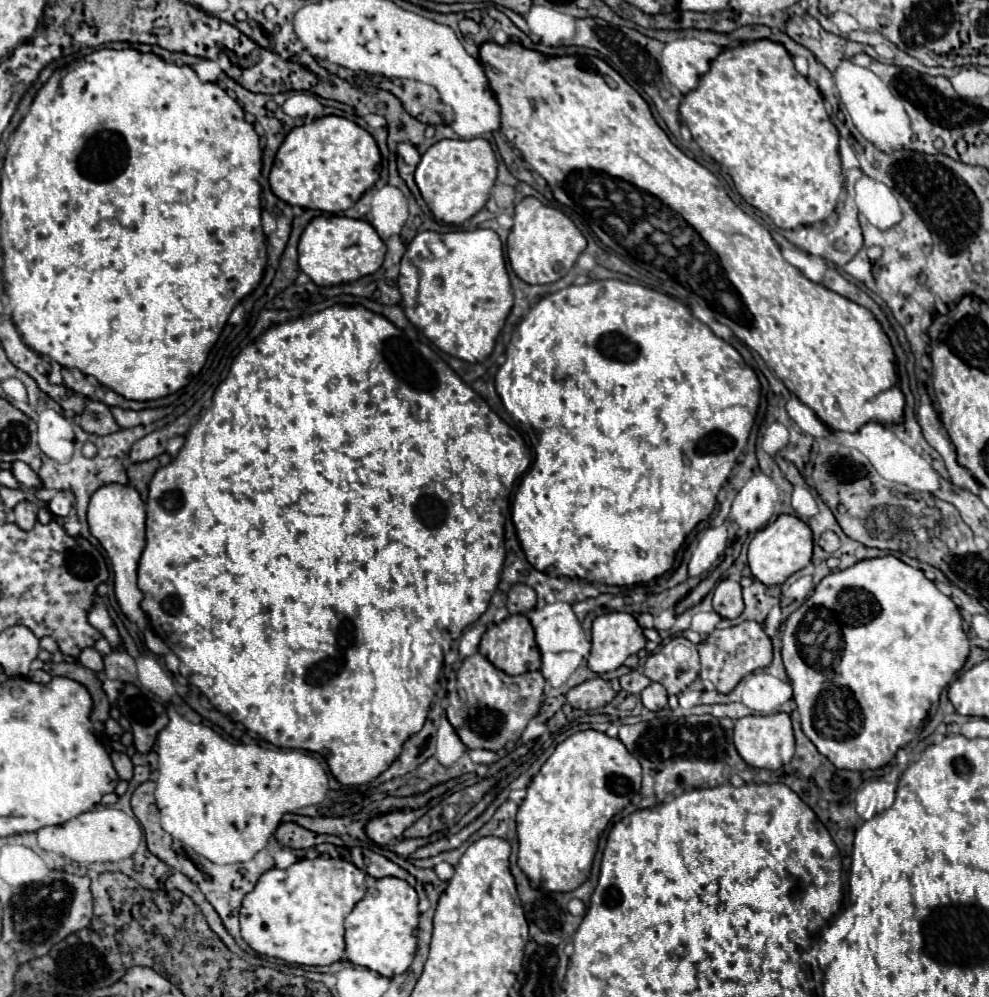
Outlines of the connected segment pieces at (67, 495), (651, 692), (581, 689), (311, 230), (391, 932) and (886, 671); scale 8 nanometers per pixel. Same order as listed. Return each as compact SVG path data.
M58 492L58 494L48 502L48 510L50 510L54 516L64 518L64 516L70 514L72 502L74 502L72 492Z
M650 684L640 696L642 696L642 704L648 710L662 710L668 704L668 696L662 684Z
M594 678L594 680L574 686L566 698L568 698L568 704L574 708L596 710L600 706L606 706L614 696L616 696L616 692L610 688L610 684L606 680Z
M336 214L312 218L298 242L300 270L318 286L338 286L374 274L382 266L384 254L384 242L366 220L354 220Z
M380 878L366 891L366 896L346 916L345 953L346 960L374 970L386 978L402 974L416 954L418 944L418 896L416 890L400 878Z
M894 556L860 560L860 564L854 564L846 570L832 572L826 578L822 578L820 584L816 586L814 594L796 612L790 614L790 618L784 624L784 636L782 636L782 660L786 666L786 674L790 678L790 684L794 688L794 702L798 706L800 722L802 722L802 730L804 730L806 738L836 768L860 770L860 772L886 766L894 758L899 748L918 736L920 728L924 726L924 722L930 716L932 704L936 702L936 706L938 706L938 698L940 698L942 688L948 686L952 682L952 678L956 676L956 672L964 666L968 652L970 652L968 638L962 630L962 616L960 616L956 604L946 594L942 594L936 588L936 584L924 576L922 570L904 564L902 560L898 560Z

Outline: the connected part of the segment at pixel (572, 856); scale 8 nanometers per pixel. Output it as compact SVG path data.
M596 730L576 732L560 742L554 754L546 760L540 772L528 786L528 794L518 808L518 866L538 888L550 892L572 892L588 876L598 848L598 838L606 830L610 818L630 804L630 798L640 792L642 768L640 762L626 750L618 738L610 738Z

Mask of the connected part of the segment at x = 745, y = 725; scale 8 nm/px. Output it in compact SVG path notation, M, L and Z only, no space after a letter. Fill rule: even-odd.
M770 714L770 716L744 716L736 720L734 726L734 746L738 754L754 768L778 770L788 764L794 756L794 734L788 714Z

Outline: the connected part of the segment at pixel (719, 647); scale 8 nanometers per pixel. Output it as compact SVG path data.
M746 620L738 626L726 630L714 630L708 634L706 640L698 644L700 662L702 662L702 680L710 680L720 694L730 694L736 684L754 670L766 668L772 662L772 642L766 636L762 624L754 620Z

